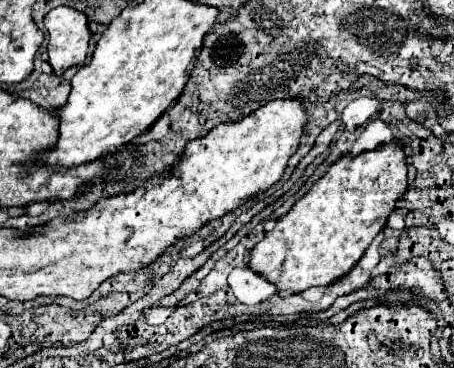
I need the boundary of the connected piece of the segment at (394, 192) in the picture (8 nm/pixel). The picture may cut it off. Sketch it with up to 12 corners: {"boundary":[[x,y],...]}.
{"boundary":[[398,141],[342,157],[248,265],[278,291],[330,285],[406,191]]}

